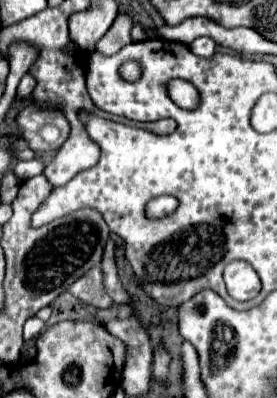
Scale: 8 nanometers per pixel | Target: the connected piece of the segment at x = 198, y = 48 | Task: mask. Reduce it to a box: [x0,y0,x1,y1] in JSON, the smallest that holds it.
[190,38,216,58]

